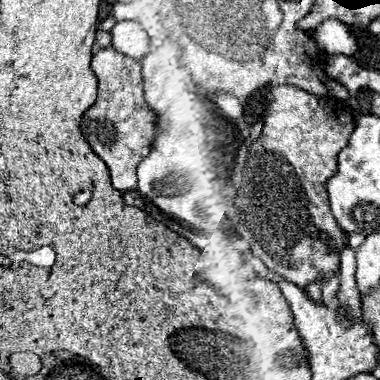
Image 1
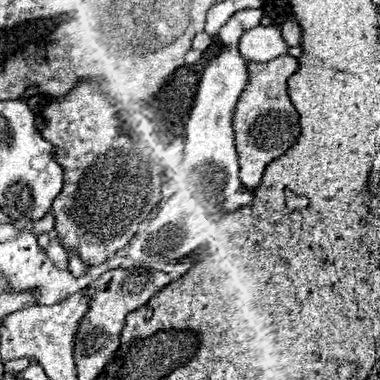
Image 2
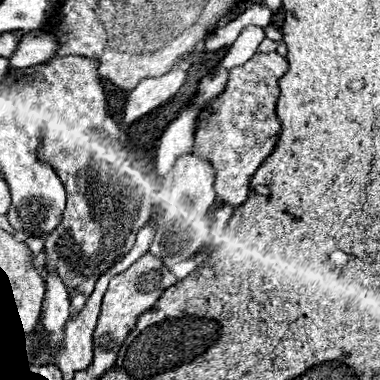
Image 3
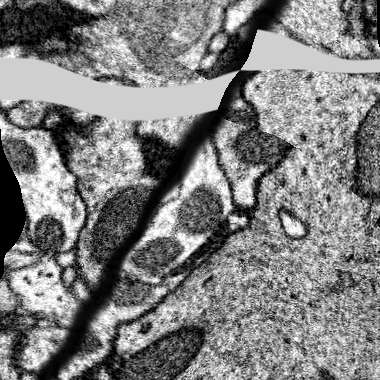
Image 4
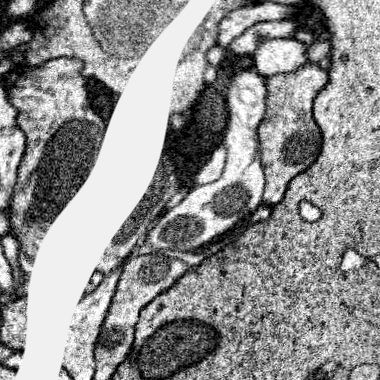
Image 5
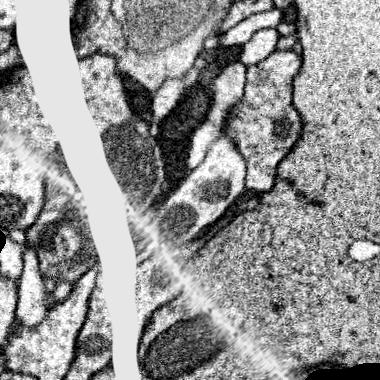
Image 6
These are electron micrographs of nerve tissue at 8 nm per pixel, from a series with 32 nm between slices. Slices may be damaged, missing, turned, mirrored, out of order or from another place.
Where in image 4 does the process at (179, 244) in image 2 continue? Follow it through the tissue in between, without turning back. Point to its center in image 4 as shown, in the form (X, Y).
(183, 228)

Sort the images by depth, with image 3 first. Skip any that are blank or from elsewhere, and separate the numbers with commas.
3, 6, 1, 5, 4, 2

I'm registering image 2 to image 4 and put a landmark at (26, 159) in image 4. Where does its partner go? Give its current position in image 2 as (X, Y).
(1, 131)

